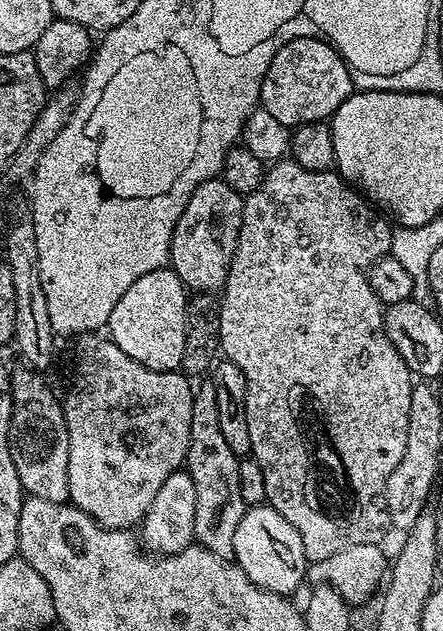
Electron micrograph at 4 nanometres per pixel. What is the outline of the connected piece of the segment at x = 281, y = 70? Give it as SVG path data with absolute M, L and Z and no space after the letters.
M322 36L297 38L284 44L284 48L280 48L280 52L276 52L276 56L272 56L272 64L268 64L268 72L264 76L264 84L260 88L260 106L274 119L280 120L280 124L297 128L308 126L312 122L325 123L333 118L336 108L340 108L340 104L344 104L344 100L348 100L348 96L355 93L355 90L352 71L336 47L330 45Z

